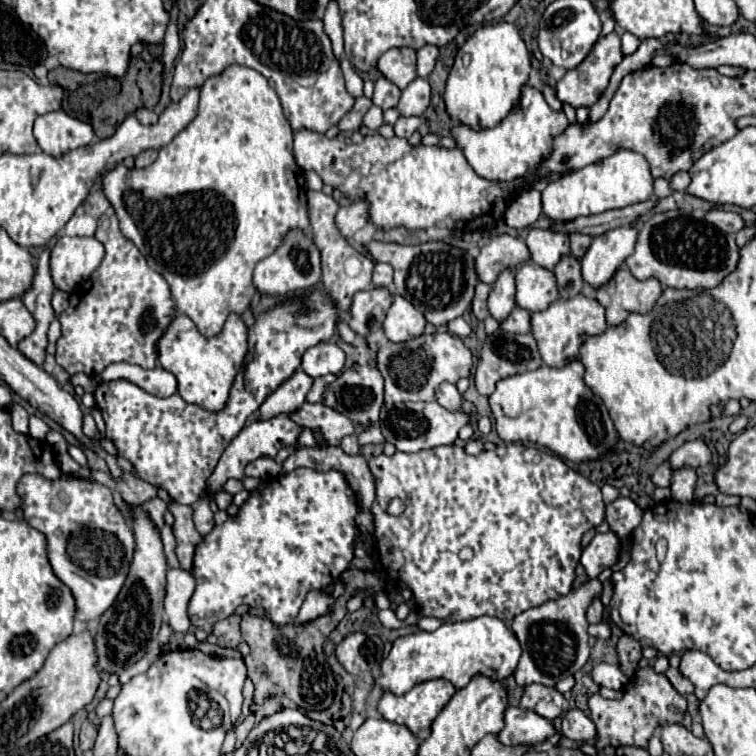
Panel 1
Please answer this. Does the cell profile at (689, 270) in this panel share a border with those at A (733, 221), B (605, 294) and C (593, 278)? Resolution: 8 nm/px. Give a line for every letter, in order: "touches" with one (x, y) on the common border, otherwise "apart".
A: touches (717, 227)
B: touches (643, 279)
C: touches (635, 245)

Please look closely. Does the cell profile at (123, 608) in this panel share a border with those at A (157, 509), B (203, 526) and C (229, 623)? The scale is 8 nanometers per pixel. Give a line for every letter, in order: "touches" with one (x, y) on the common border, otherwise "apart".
A: touches (149, 515)
B: apart
C: apart

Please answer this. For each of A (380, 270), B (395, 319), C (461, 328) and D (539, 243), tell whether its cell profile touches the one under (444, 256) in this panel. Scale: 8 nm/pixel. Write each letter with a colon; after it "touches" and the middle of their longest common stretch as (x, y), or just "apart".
A: touches (391, 266)
B: touches (413, 305)
C: touches (453, 319)
D: apart

